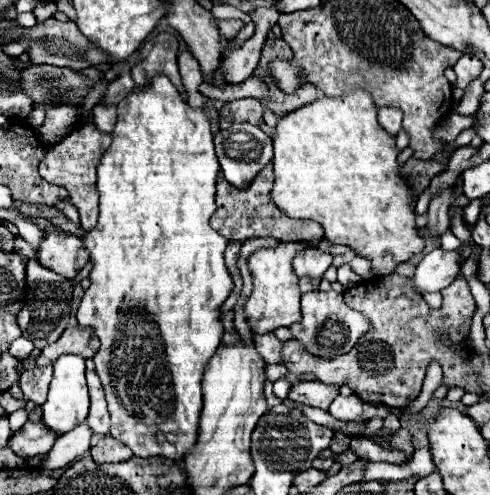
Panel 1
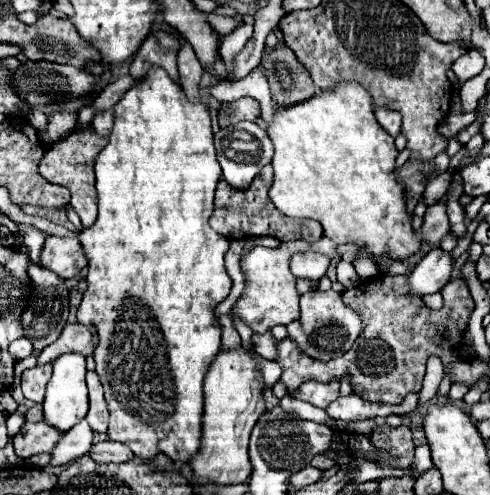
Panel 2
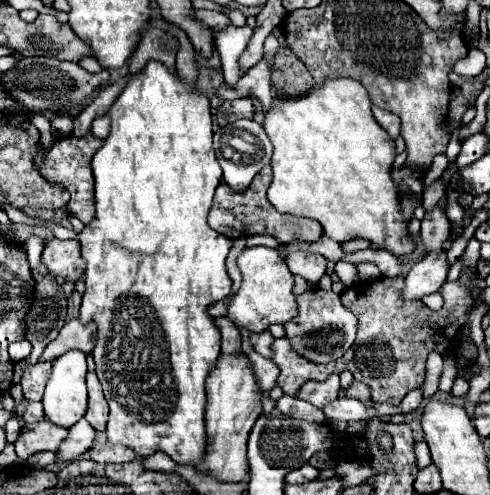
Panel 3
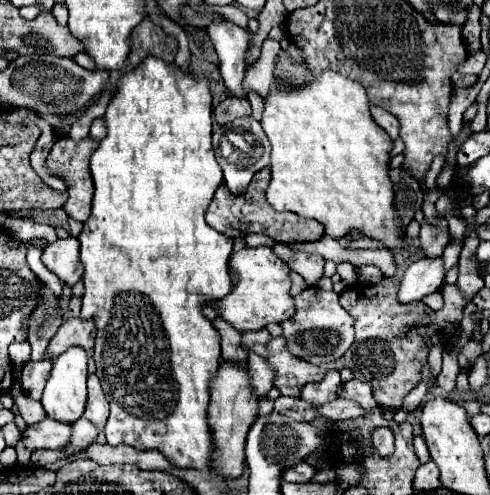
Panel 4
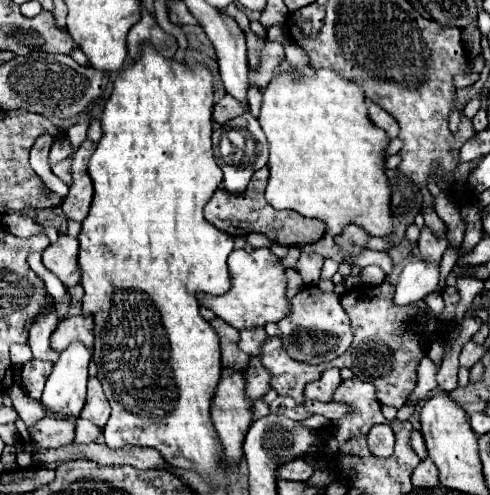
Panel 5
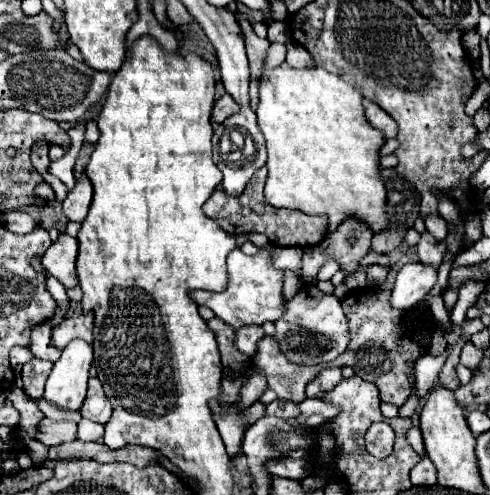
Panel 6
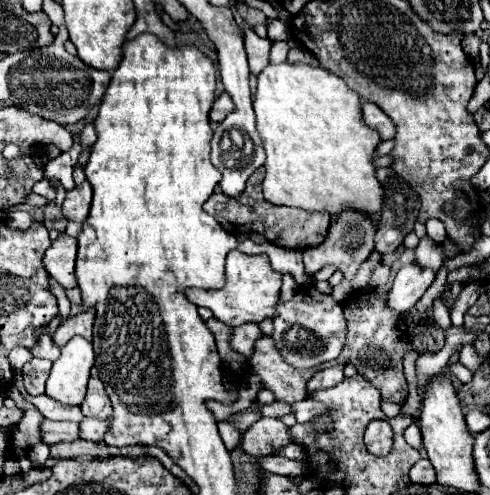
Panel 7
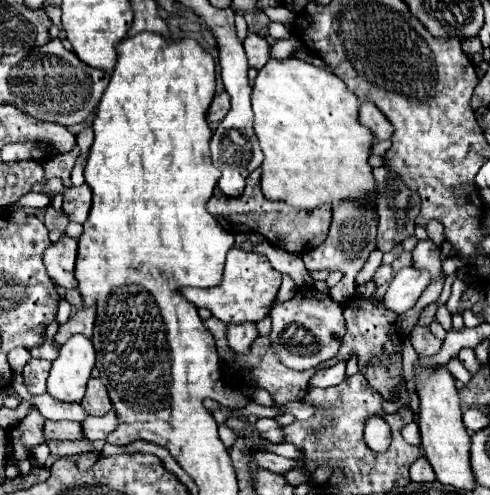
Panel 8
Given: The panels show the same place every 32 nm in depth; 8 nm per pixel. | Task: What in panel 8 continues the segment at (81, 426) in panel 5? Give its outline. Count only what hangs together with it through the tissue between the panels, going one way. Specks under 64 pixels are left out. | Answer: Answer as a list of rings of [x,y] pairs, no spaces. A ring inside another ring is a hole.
[[[110,412],[108,416],[86,418],[82,422],[82,428],[84,428],[86,440],[104,440],[110,432],[116,430],[116,424],[118,424],[118,416],[116,416],[116,412]]]

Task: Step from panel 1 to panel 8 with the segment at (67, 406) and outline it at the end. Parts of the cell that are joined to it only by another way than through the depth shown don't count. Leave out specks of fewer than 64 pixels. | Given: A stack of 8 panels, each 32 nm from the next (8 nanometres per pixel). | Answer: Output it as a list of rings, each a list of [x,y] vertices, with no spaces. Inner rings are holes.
[[[84,334],[72,336],[60,346],[58,358],[52,362],[48,376],[48,394],[62,402],[80,402],[86,392],[86,382],[94,368],[96,352]]]

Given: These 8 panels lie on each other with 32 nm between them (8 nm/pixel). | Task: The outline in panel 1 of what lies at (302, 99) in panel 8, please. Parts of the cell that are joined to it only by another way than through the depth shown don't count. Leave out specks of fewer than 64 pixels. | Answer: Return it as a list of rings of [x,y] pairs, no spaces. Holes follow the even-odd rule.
[[[354,86],[354,88],[348,88],[340,96],[320,96],[312,104],[300,106],[300,108],[284,114],[284,116],[278,116],[278,124],[274,126],[272,140],[274,140],[274,160],[272,162],[274,162],[274,174],[276,174],[274,188],[272,188],[272,200],[286,216],[290,216],[290,218],[312,218],[312,220],[320,222],[322,228],[324,228],[324,236],[328,236],[330,242],[352,246],[360,256],[364,256],[364,258],[368,258],[372,262],[372,268],[374,268],[374,272],[378,276],[392,274],[396,264],[406,262],[414,254],[422,252],[424,240],[418,236],[418,230],[416,230],[416,224],[414,224],[416,214],[414,214],[414,208],[410,206],[412,194],[408,192],[408,186],[406,186],[406,182],[400,176],[400,166],[396,164],[396,156],[400,154],[400,150],[396,148],[394,138],[376,122],[376,106],[372,102],[372,96],[366,90]]]

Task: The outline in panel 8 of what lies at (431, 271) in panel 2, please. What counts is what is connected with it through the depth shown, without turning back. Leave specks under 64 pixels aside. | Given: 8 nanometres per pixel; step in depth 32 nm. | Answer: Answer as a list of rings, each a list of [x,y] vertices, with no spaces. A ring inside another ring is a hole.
[[[412,266],[402,268],[388,284],[382,296],[382,304],[396,314],[404,314],[406,310],[410,310],[416,304],[416,300],[420,298],[420,294],[424,292],[428,284],[430,284],[428,272],[420,272]]]

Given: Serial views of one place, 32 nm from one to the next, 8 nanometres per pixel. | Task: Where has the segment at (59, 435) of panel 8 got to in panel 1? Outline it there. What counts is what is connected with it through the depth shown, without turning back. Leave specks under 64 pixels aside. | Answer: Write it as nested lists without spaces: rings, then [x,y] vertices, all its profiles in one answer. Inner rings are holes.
[[[26,422],[16,434],[10,438],[10,446],[14,454],[22,458],[32,458],[38,454],[46,454],[52,450],[52,444],[58,440],[56,432],[46,428],[42,422]]]

